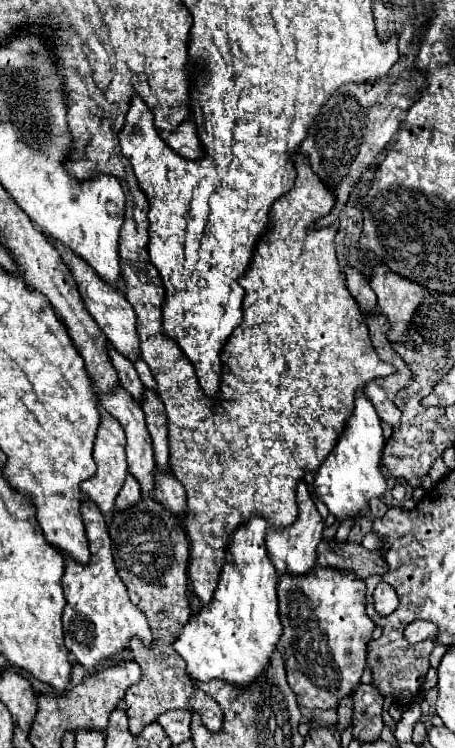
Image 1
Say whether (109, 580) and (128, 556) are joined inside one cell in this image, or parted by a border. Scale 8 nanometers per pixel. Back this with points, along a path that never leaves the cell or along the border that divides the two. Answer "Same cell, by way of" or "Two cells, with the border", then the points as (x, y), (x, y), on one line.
Two cells, with the border (108, 520), (112, 554), (118, 574), (127, 588), (130, 600), (146, 615), (147, 620)

